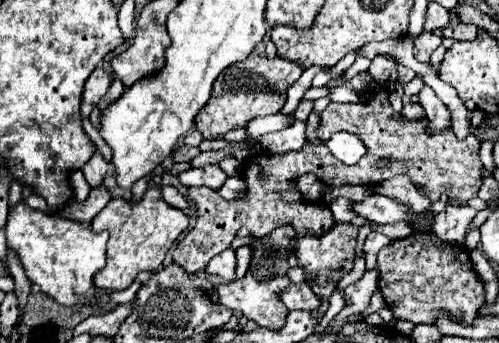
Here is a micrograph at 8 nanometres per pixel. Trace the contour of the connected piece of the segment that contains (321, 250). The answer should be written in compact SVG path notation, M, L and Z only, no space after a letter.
M336 224L328 234L324 236L304 236L298 240L298 248L296 248L296 260L298 264L306 270L304 272L304 280L310 284L312 292L322 300L328 302L336 284L340 282L340 278L352 270L354 266L354 250L356 250L356 236L358 236L358 228L348 226L348 224Z

